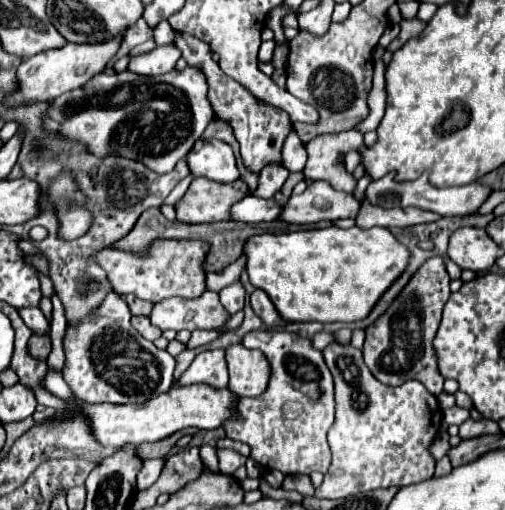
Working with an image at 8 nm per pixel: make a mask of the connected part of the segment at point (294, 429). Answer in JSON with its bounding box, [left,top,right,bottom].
[223,329,335,473]

